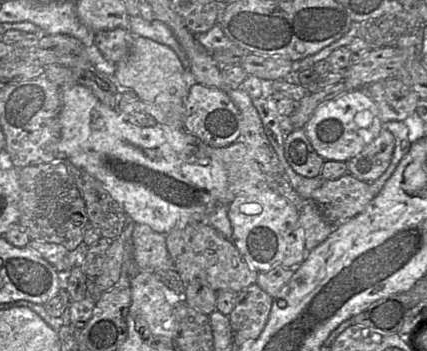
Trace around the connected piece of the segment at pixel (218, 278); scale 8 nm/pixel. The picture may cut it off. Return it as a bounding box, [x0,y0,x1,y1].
[166,222,259,293]

